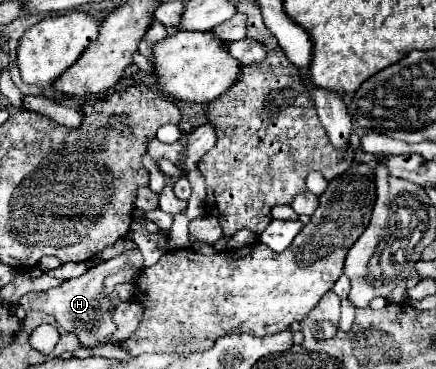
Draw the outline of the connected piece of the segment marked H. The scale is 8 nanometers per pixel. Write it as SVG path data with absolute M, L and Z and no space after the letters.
M139 247L129 249L129 251L117 255L109 261L99 263L97 267L89 269L81 277L65 281L59 289L49 289L49 291L43 291L43 293L27 293L19 301L19 305L27 311L37 309L37 311L43 311L47 315L53 315L55 319L59 319L59 325L63 325L65 331L75 333L79 337L81 347L91 349L93 345L97 345L101 339L109 337L115 331L115 323L109 317L109 311L111 311L113 305L111 305L111 299L107 295L103 295L103 279L107 275L113 275L113 273L121 271L125 265L131 265L131 267L137 267L137 269L143 267L143 255L141 255Z

